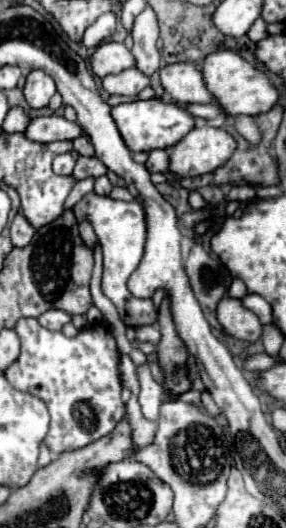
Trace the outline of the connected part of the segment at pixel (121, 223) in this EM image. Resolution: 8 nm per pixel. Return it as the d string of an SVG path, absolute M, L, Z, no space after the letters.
M95 192L83 196L79 204L73 208L73 214L77 222L87 220L101 244L103 250L103 278L101 278L101 290L103 294L115 304L119 318L127 326L145 326L153 324L157 320L157 312L151 300L135 298L127 290L127 278L133 274L133 270L139 266L139 260L143 256L143 246L145 246L145 212L143 206L133 200L133 202L123 202L123 200L111 200L109 196L99 196Z

